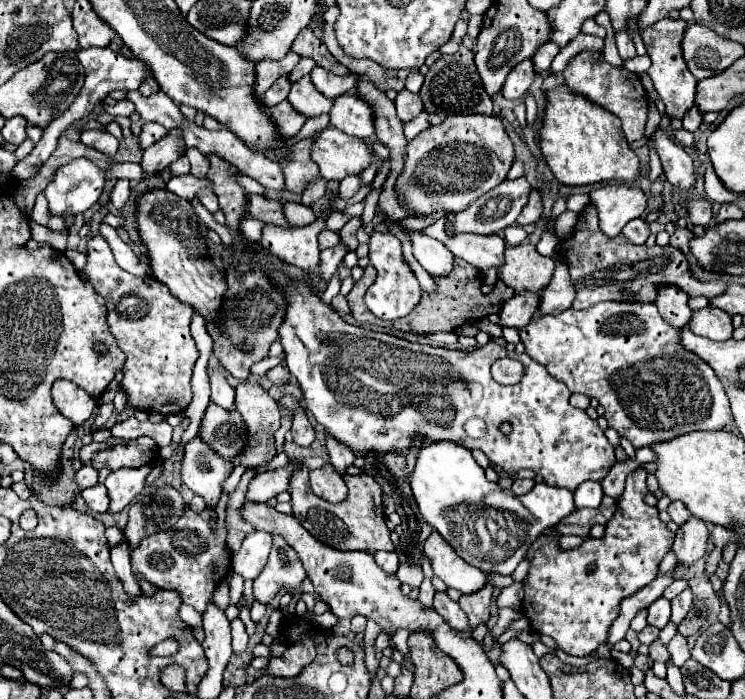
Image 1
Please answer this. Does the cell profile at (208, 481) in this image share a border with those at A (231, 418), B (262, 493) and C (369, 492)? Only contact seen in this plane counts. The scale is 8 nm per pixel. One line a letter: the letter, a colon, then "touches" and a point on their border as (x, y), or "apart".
A: touches (211, 449)
B: apart
C: apart

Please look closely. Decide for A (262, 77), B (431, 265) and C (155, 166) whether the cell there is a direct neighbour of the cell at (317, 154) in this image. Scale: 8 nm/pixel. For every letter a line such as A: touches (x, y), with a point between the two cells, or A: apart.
A: apart
B: apart
C: apart

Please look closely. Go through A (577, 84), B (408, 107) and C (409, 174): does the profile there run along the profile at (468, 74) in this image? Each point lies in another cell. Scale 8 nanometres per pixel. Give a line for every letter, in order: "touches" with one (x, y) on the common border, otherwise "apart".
A: apart
B: touches (421, 100)
C: touches (469, 114)

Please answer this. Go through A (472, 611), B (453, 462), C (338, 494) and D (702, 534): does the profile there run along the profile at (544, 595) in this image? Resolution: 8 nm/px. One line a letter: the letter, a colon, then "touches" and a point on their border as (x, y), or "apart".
A: apart
B: touches (534, 542)
C: apart
D: touches (673, 541)

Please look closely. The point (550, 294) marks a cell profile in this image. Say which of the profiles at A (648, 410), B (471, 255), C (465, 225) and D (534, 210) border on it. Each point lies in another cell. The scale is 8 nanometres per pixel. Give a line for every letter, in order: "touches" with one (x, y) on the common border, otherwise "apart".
A: touches (553, 314)
B: apart
C: apart
D: apart

